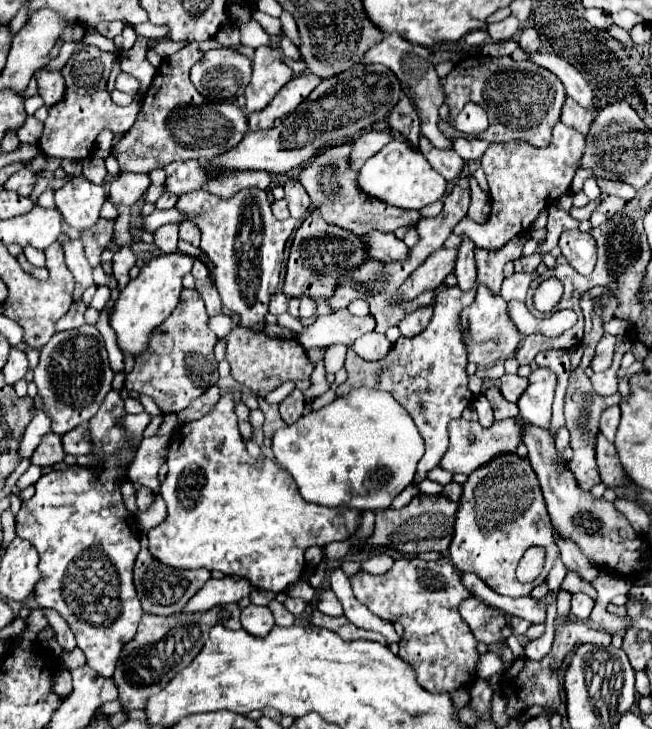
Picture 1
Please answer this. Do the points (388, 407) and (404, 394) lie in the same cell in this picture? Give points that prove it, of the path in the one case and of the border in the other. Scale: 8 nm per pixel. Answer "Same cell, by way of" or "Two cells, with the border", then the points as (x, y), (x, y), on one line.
Two cells, with the border (337, 397), (343, 397), (360, 387), (379, 389), (391, 393), (392, 397), (410, 413), (425, 443), (425, 453), (420, 461), (418, 461), (413, 482)

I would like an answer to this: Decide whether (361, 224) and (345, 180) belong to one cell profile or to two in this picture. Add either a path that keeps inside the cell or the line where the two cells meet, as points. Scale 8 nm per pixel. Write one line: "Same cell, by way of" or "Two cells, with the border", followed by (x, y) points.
Same cell, by way of (357, 202)

